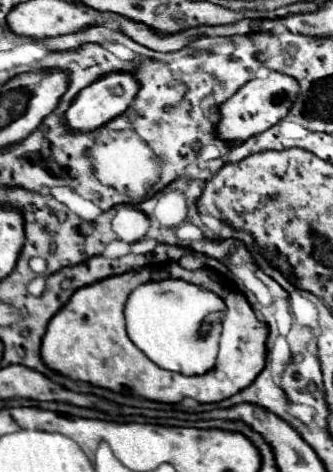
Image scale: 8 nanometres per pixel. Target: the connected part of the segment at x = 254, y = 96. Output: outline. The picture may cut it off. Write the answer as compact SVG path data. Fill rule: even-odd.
M270 71L270 75L264 79L248 81L244 87L238 89L238 93L234 93L224 105L220 105L222 119L220 119L220 125L216 127L216 137L220 137L222 141L242 143L248 137L270 129L272 125L276 125L286 117L298 93L300 93L298 81L292 75L286 75L280 71Z

